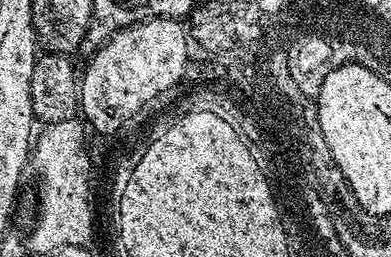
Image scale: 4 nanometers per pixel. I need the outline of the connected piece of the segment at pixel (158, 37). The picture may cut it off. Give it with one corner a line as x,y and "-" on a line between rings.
146,18
111,35
90,55
87,71
82,71
79,105
86,125
114,130
132,110
179,77
183,51
187,45
185,26
174,18

